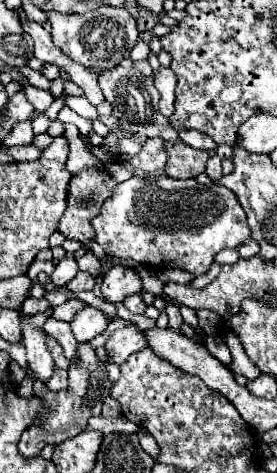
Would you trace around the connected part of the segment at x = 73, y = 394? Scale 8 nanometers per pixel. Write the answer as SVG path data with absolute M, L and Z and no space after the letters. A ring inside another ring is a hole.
M90 342L78 344L76 350L76 364L70 364L68 368L68 388L64 392L56 392L52 396L46 398L48 404L48 426L40 428L40 426L30 426L18 444L18 450L22 456L38 456L40 450L46 444L60 444L68 438L78 436L80 432L84 432L88 426L88 418L92 416L100 416L102 414L102 406L104 406L104 398L110 396L110 388L112 382L108 380L108 372L106 372L106 362L98 358L96 348Z

